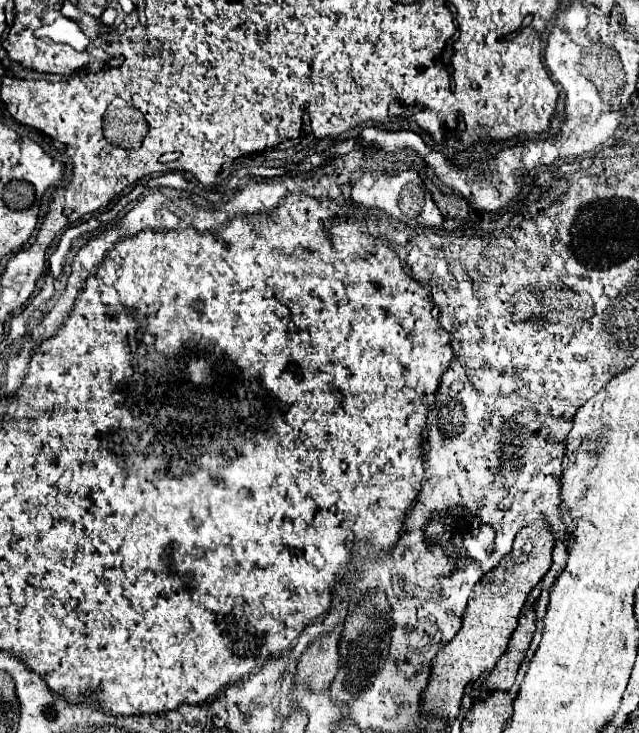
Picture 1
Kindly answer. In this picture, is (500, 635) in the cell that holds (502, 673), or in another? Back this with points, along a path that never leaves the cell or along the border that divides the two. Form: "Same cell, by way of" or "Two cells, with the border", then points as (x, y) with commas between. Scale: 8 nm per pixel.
Two cells, with the border (475, 682), (479, 681), (481, 676), (489, 672), (491, 668), (494, 668), (496, 661), (509, 649), (511, 638), (518, 626), (519, 616), (527, 606)

